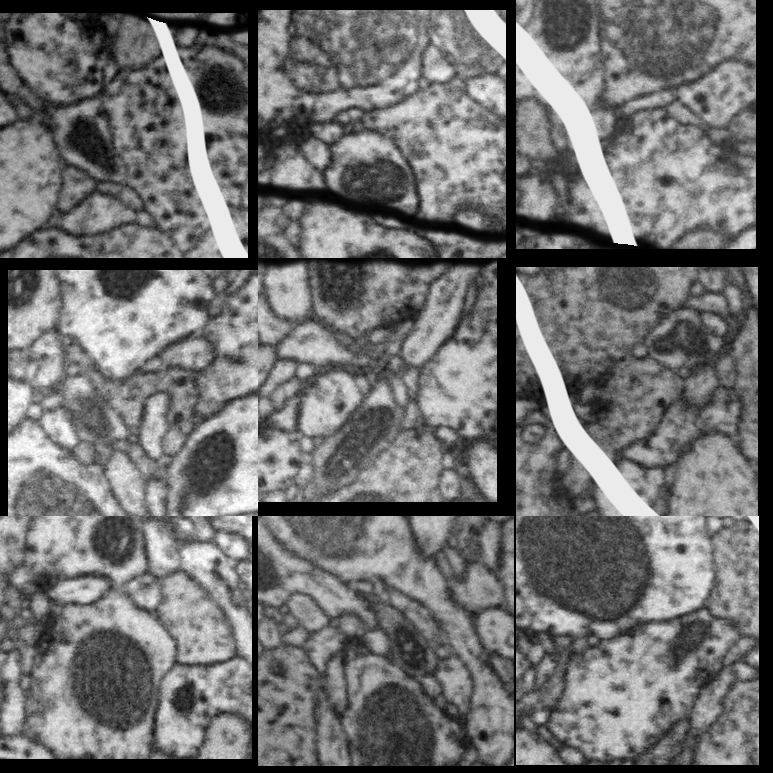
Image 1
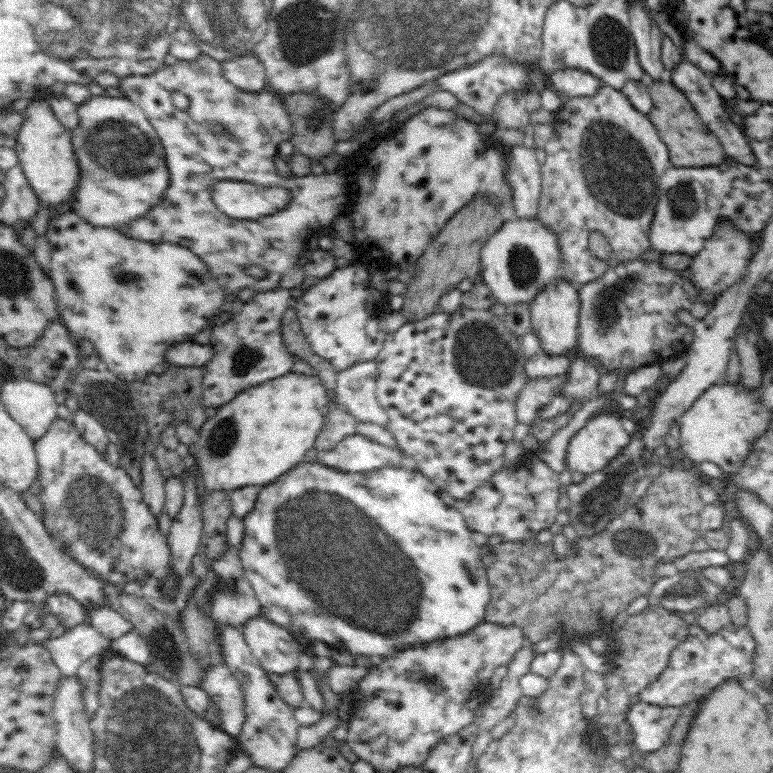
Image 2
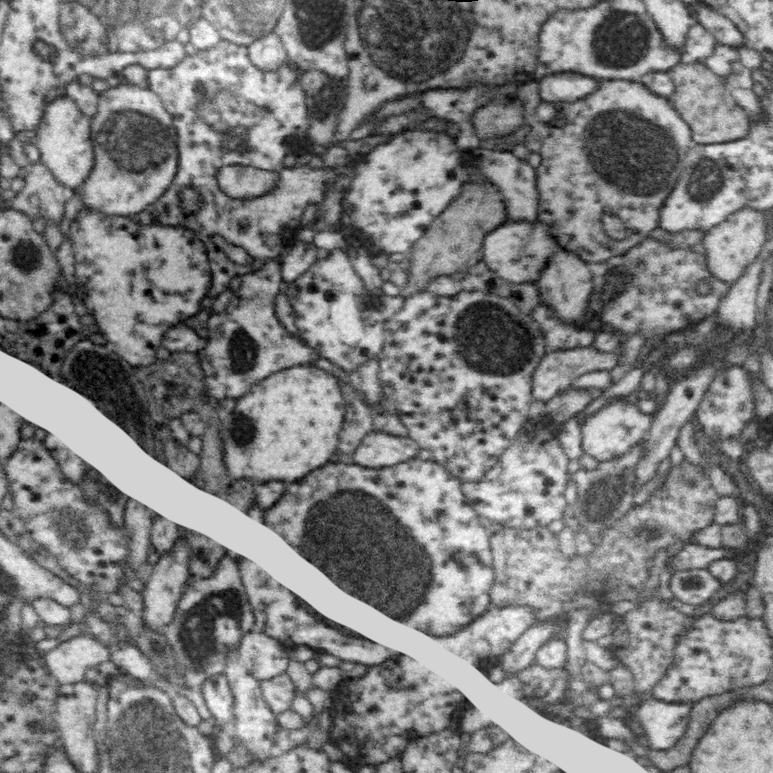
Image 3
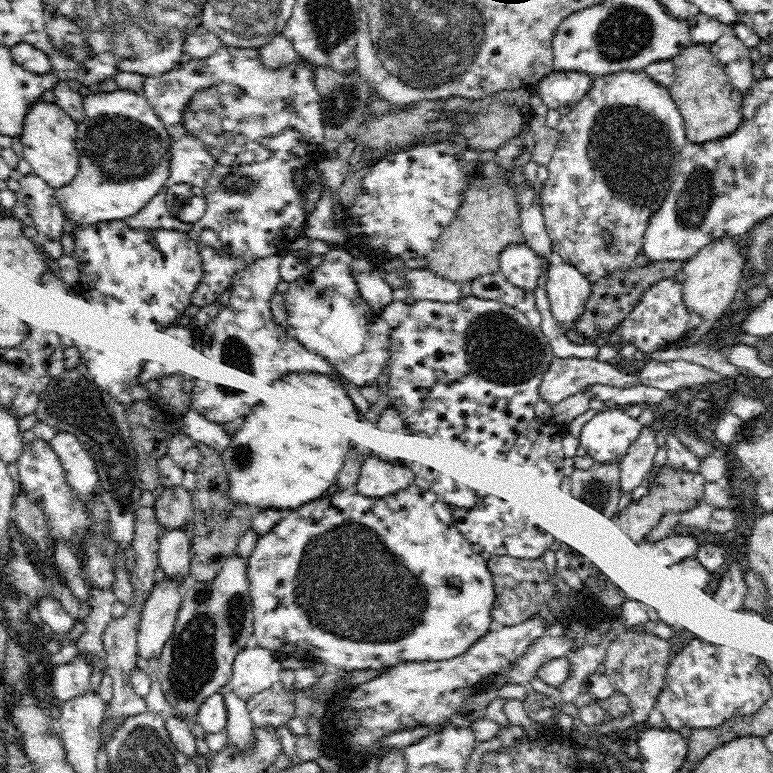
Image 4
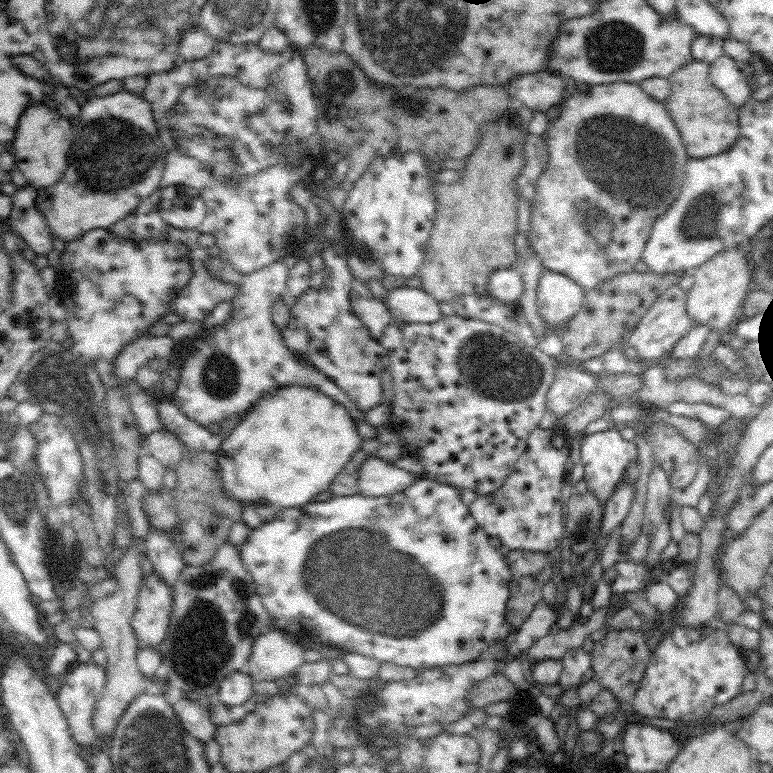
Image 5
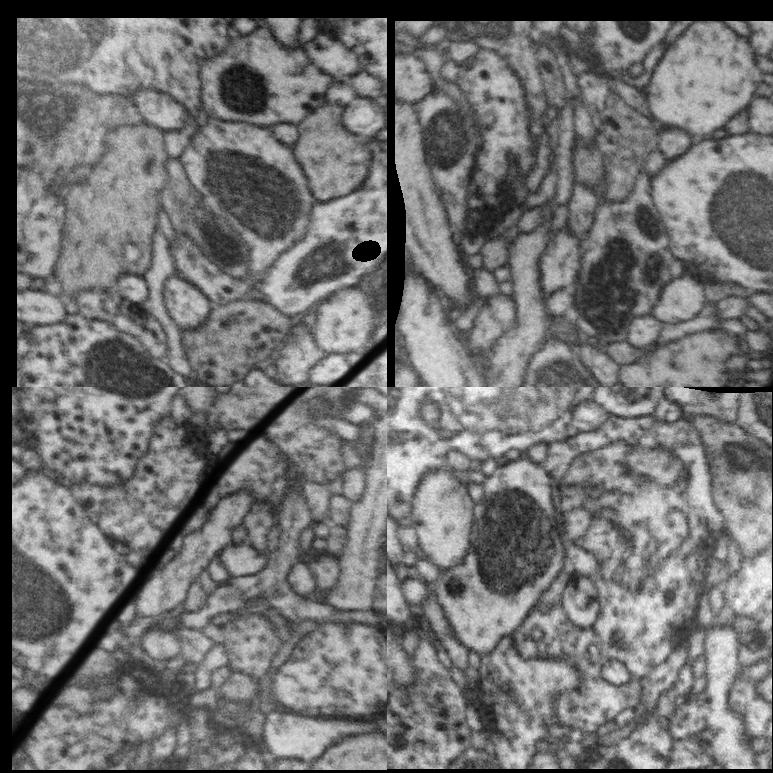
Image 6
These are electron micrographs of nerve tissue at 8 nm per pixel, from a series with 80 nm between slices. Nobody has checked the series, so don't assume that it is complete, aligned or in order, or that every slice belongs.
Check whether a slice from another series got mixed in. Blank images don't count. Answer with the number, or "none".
none

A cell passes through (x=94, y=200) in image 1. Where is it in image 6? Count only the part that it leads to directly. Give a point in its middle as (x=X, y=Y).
(x=766, y=117)

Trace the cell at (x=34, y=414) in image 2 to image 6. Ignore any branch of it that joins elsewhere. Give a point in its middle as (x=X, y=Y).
(x=402, y=74)

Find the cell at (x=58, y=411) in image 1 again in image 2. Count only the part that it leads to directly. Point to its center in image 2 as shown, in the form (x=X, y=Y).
(x=86, y=422)

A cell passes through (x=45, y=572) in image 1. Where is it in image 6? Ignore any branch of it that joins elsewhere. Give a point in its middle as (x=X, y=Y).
(x=261, y=81)

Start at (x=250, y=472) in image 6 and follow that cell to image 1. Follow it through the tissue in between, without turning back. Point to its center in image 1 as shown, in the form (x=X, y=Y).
(x=324, y=406)

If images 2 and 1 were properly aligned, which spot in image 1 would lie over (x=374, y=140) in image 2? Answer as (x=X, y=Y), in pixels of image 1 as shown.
(x=613, y=141)

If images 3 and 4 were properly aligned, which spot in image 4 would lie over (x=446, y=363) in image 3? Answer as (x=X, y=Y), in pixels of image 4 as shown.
(x=457, y=372)

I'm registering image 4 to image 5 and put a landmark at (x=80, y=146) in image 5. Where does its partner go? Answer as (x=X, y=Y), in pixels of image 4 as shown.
(x=84, y=142)

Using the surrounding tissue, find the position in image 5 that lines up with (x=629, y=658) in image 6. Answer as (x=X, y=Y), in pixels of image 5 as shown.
(x=236, y=258)

